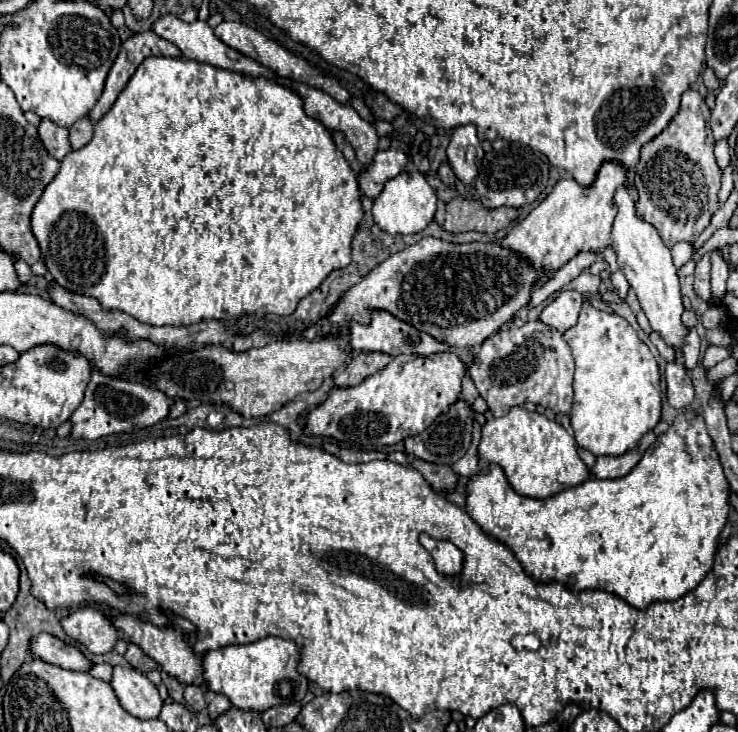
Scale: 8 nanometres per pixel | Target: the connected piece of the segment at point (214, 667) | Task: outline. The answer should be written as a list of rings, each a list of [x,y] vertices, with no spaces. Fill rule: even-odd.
[[[268,636],[244,646],[224,646],[210,650],[202,658],[206,686],[226,696],[238,710],[264,712],[278,704],[300,702],[308,692],[308,680],[296,672],[298,648],[292,640]]]

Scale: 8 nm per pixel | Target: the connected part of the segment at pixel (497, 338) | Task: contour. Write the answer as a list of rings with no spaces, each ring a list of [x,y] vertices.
[[[540,320],[526,322],[522,328],[510,328],[506,332],[492,334],[478,348],[468,374],[494,416],[504,416],[512,406],[522,406],[524,402],[550,408],[556,414],[570,412],[574,394],[574,358],[570,346],[562,338],[562,332],[546,326]]]

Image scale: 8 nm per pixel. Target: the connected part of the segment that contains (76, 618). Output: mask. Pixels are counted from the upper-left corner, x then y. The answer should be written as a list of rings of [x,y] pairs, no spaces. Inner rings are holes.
[[[86,606],[62,620],[64,632],[84,644],[92,654],[106,654],[118,642],[118,630],[102,612]]]

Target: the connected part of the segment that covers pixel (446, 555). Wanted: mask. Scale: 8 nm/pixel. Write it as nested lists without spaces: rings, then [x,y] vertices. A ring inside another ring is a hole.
[[[428,534],[420,536],[420,544],[430,552],[430,556],[436,562],[436,568],[440,574],[452,576],[458,574],[462,570],[462,552],[456,550],[456,546],[452,542],[444,542],[444,540],[434,540]]]

